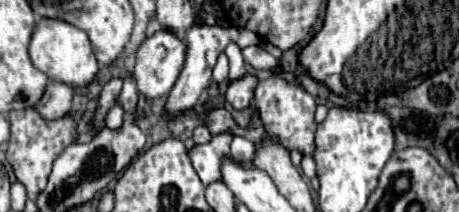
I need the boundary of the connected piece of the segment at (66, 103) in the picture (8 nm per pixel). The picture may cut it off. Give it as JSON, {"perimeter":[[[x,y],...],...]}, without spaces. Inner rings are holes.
{"perimeter":[[[48,80],[46,90],[38,102],[38,112],[42,118],[54,120],[58,116],[66,116],[72,108],[72,90],[64,82]]]}

